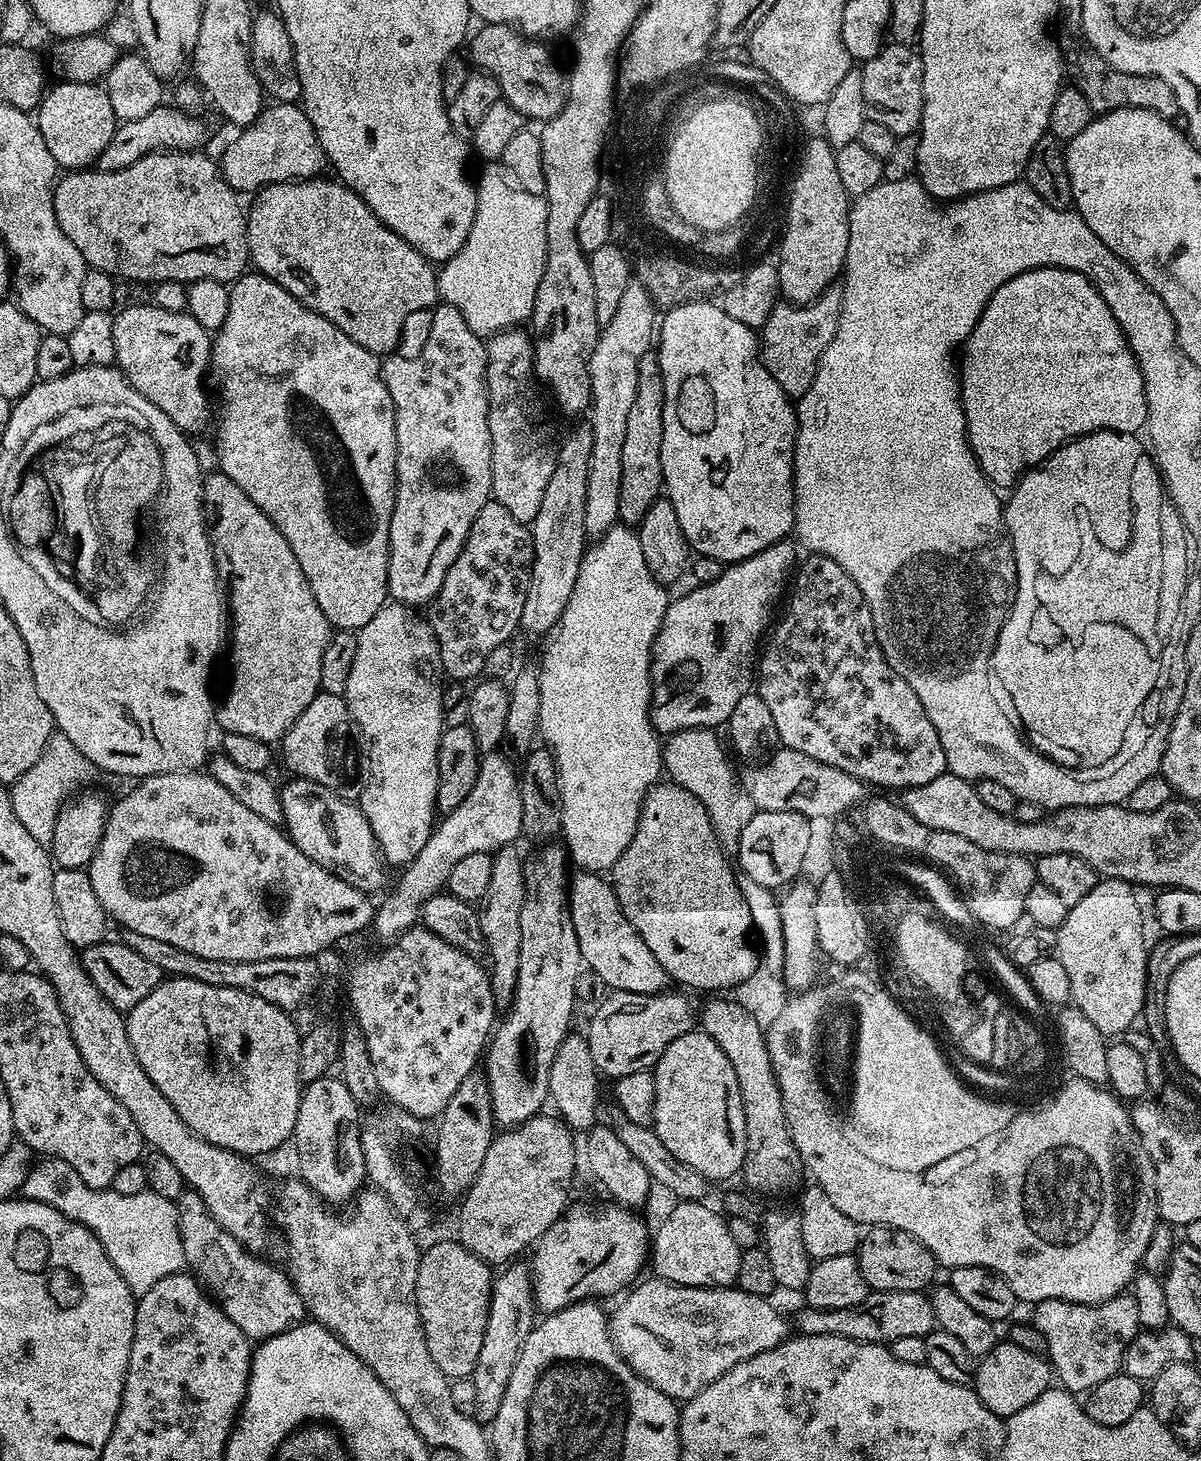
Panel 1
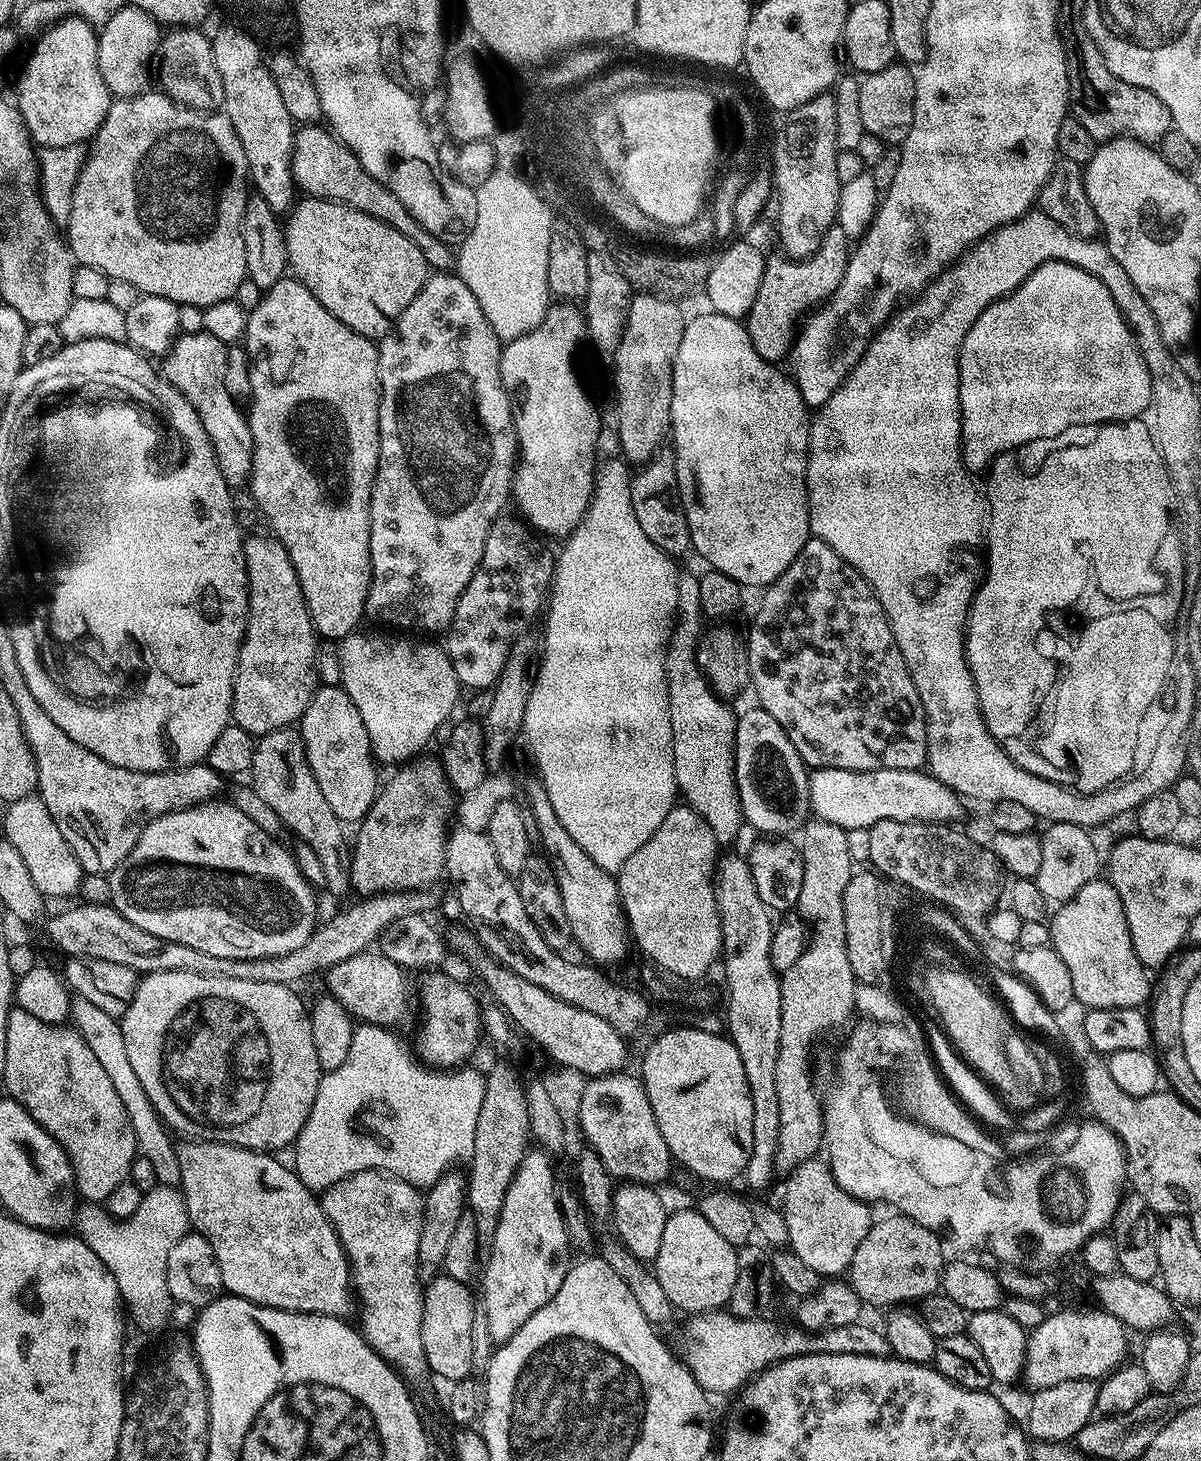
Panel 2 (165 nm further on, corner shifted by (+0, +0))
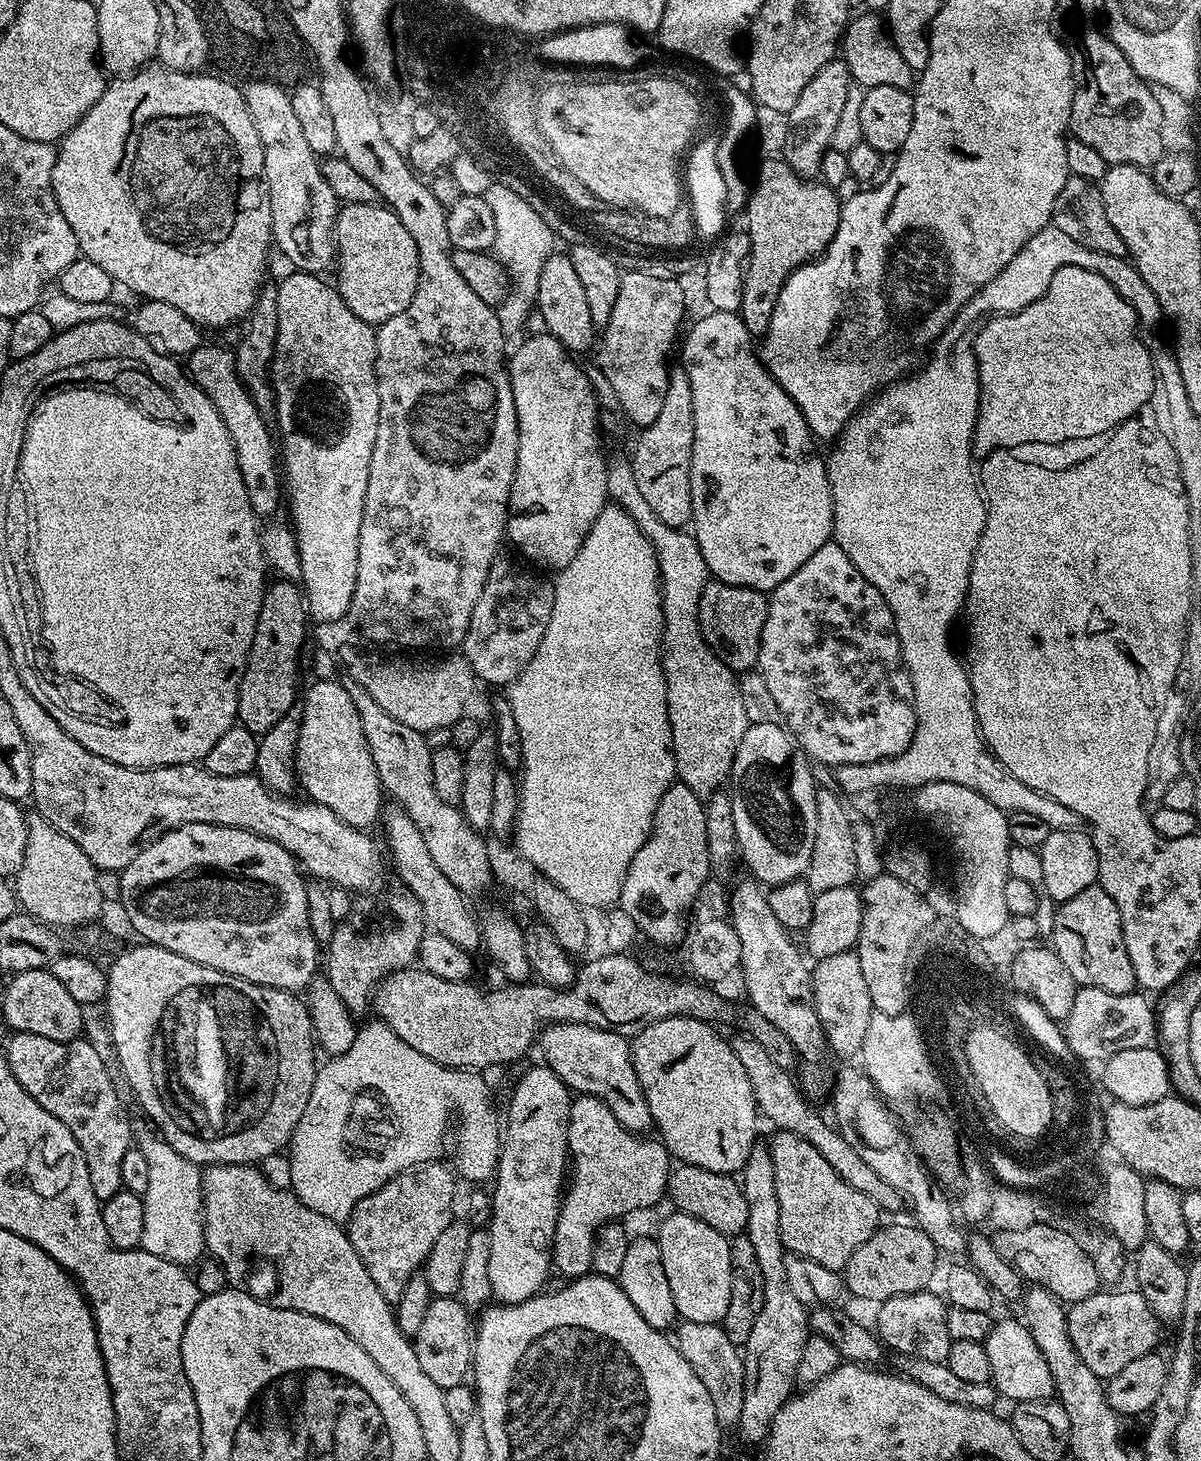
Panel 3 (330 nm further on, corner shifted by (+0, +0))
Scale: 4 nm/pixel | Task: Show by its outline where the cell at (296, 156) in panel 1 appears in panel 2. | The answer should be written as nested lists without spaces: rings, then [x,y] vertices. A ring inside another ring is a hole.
[[[309,122],[297,127],[294,132],[294,143],[292,146],[292,183],[297,189],[300,188],[309,197],[318,200],[333,200],[336,204],[348,204],[351,208],[362,210],[362,214],[370,214],[370,218],[378,218],[394,230],[406,234],[414,246],[422,250],[422,258],[426,258],[429,269],[436,274],[448,274],[456,268],[454,248],[441,236],[430,234],[426,226],[420,222],[408,210],[402,206],[399,198],[378,178],[370,178],[358,162],[358,158],[349,148],[342,143],[327,127],[316,122]]]

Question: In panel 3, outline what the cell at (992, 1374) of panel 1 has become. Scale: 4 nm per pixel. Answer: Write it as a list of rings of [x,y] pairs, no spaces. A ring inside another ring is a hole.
[[[1097,1290],[1067,1309],[1068,1333],[1074,1350],[1102,1378],[1111,1378],[1124,1369],[1134,1358],[1142,1358],[1148,1352],[1156,1352],[1162,1325],[1150,1310],[1146,1298],[1139,1290],[1132,1292],[1104,1292]]]

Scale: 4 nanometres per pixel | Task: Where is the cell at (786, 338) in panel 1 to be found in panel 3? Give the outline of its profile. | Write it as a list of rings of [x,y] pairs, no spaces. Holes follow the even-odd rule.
[[[764,158],[760,164],[760,177],[751,185],[746,215],[748,225],[746,231],[750,238],[750,254],[748,266],[744,269],[744,281],[742,282],[742,306],[739,317],[746,330],[754,338],[763,337],[770,326],[770,318],[774,314],[774,306],[778,302],[778,294],[790,278],[795,268],[800,268],[808,261],[817,259],[830,246],[834,234],[838,230],[842,200],[837,189],[827,188],[824,183],[812,178],[802,178],[790,165],[780,158]]]

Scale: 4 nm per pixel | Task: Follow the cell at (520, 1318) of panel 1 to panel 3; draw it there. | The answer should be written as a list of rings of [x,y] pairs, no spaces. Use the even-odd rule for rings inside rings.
[[[538,1064],[521,1076],[512,1092],[508,1112],[504,1114],[500,1161],[494,1177],[496,1189],[490,1192],[491,1217],[486,1224],[490,1238],[490,1286],[493,1297],[500,1304],[526,1302],[545,1287],[548,1271],[553,1271],[552,1239],[560,1213],[562,1189],[566,1184],[566,1169],[570,1164],[568,1128],[571,1101],[570,1090],[558,1076],[547,1065]]]

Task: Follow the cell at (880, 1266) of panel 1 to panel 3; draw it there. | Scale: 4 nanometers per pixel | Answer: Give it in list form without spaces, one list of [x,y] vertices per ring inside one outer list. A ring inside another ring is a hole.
[[[912,1222],[886,1224],[877,1227],[875,1234],[854,1250],[850,1262],[842,1270],[847,1291],[849,1288],[860,1300],[883,1302],[898,1294],[925,1291],[929,1287],[928,1279],[936,1268],[936,1243],[921,1228]]]

